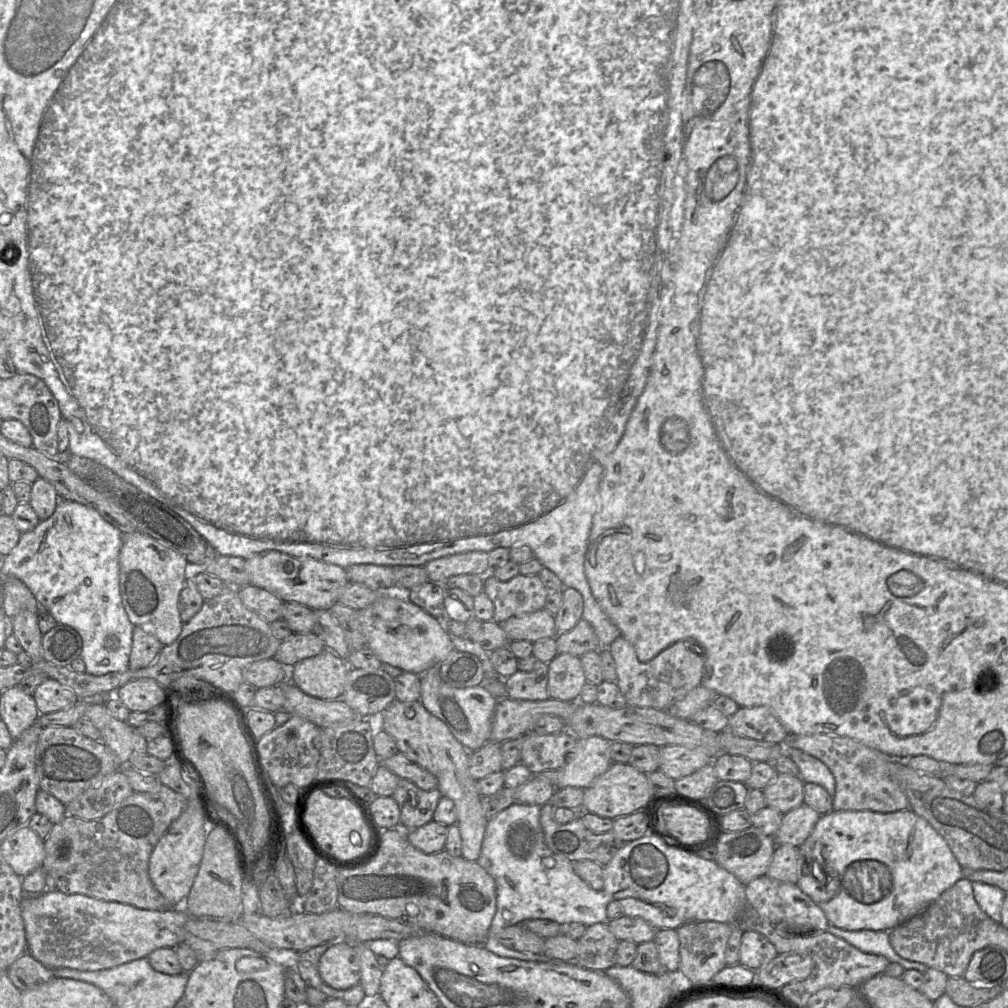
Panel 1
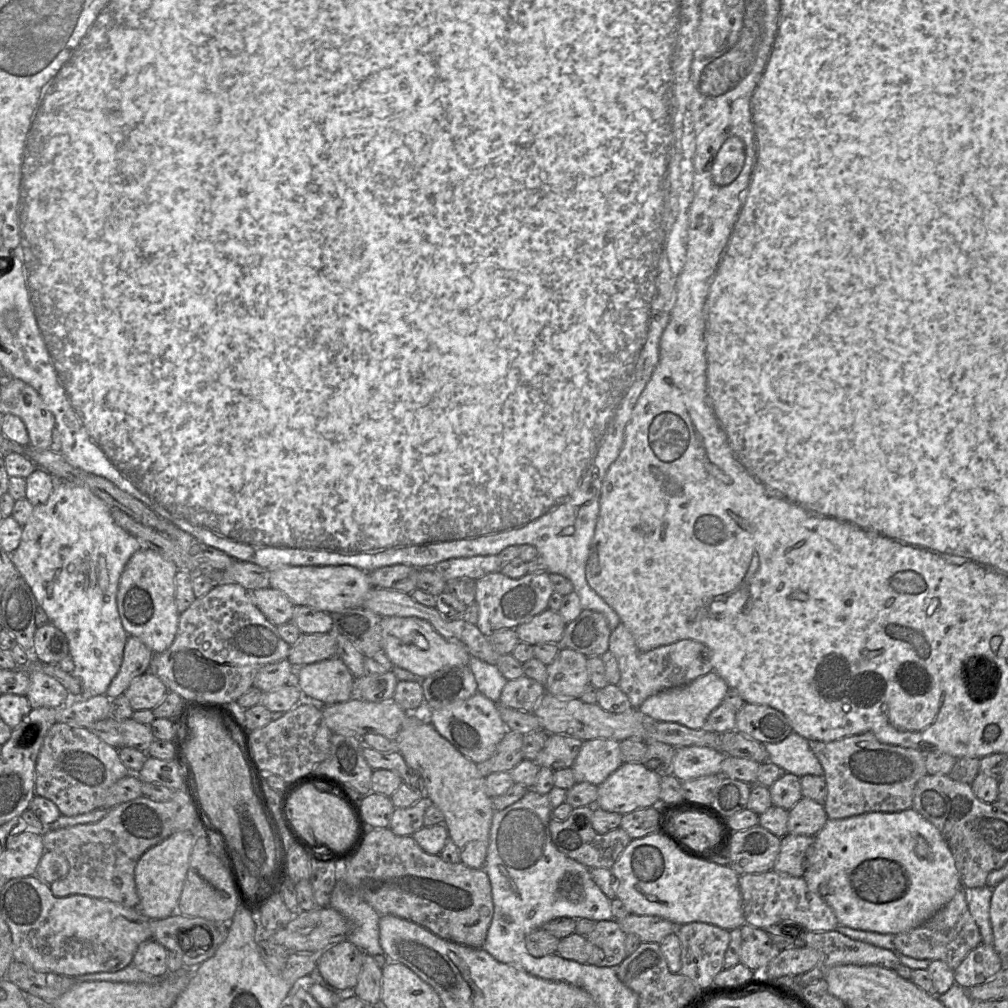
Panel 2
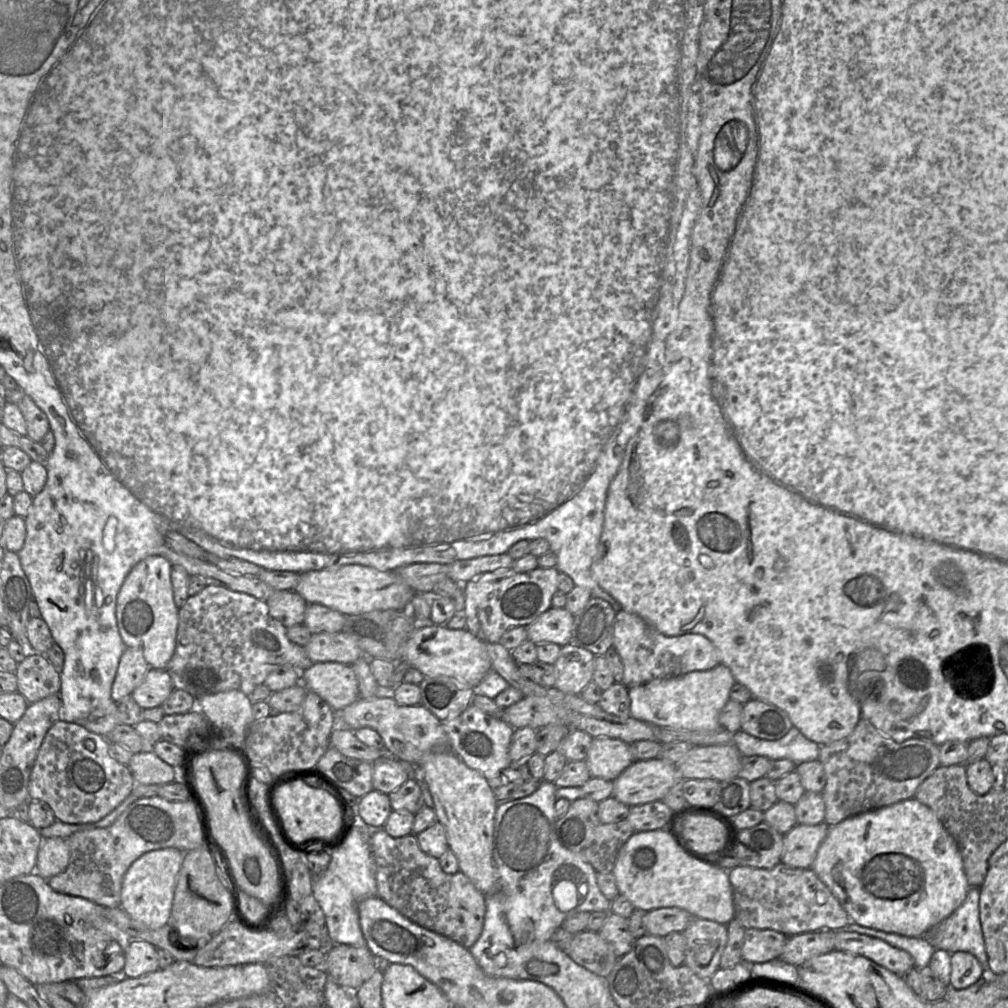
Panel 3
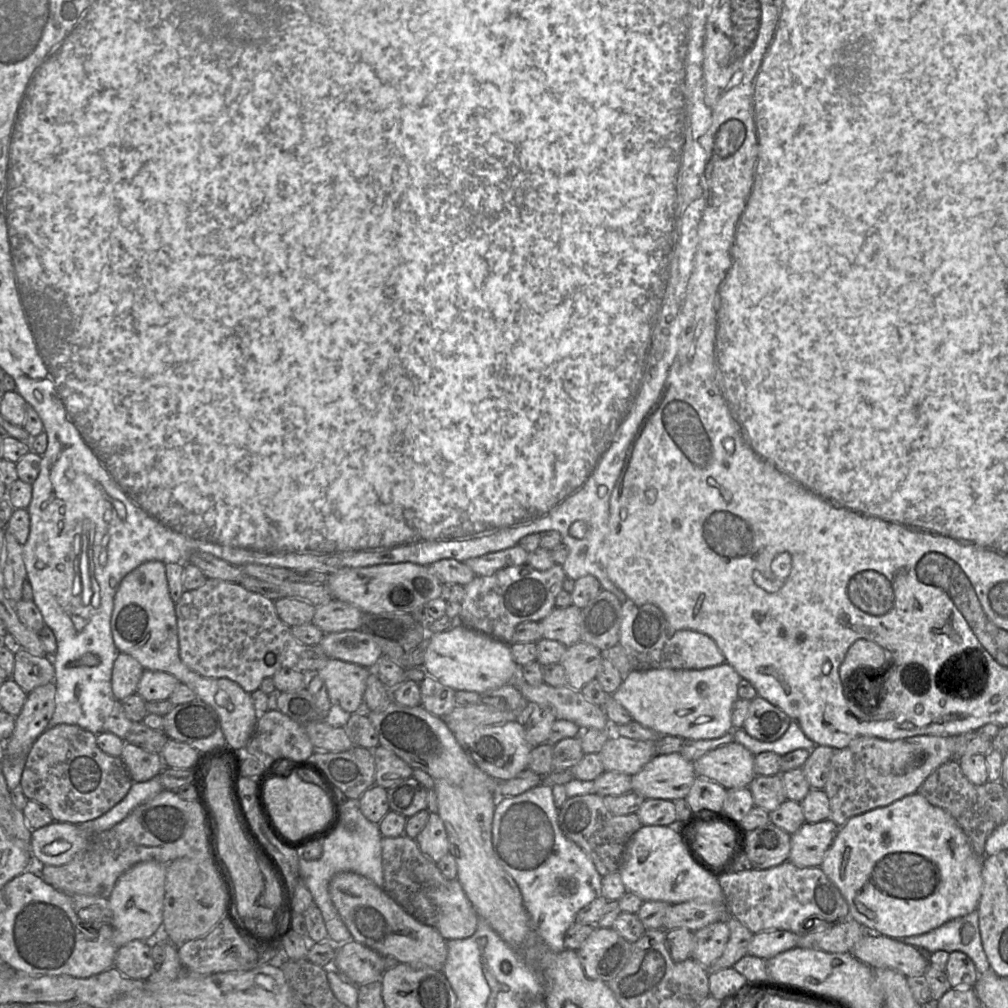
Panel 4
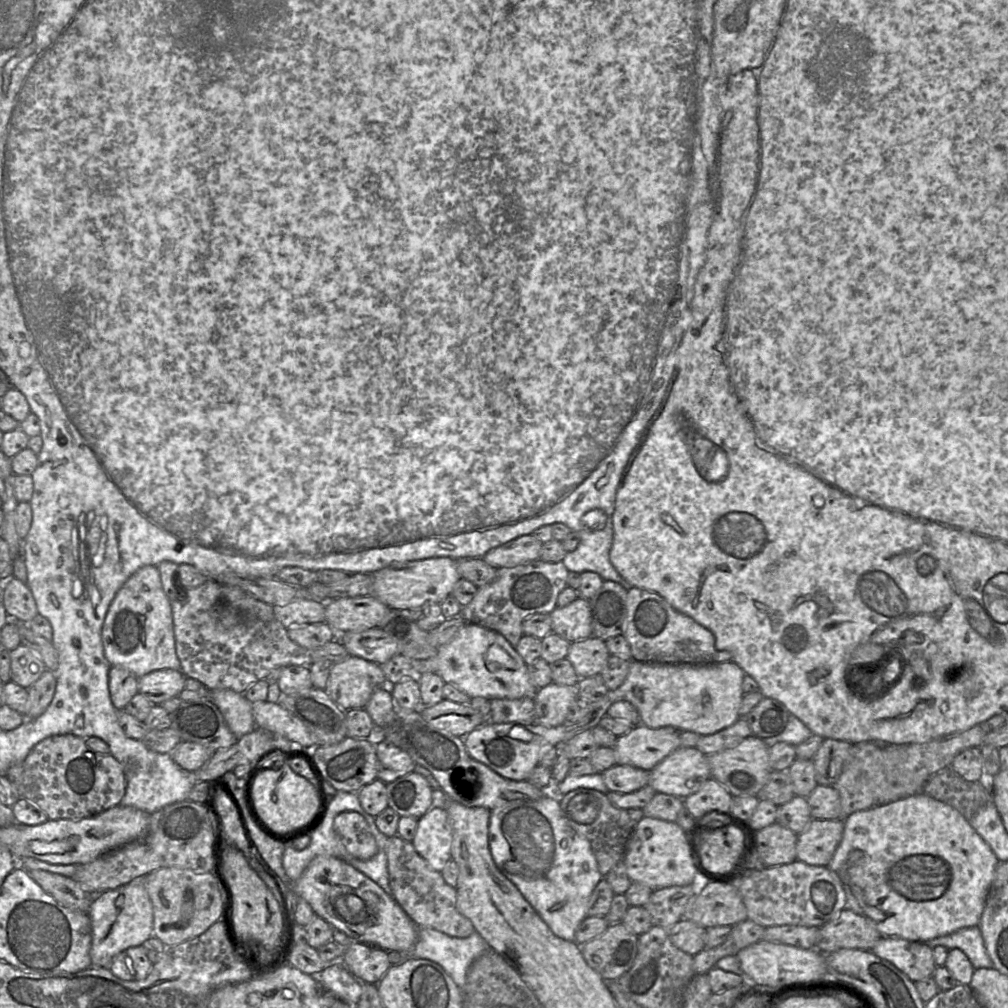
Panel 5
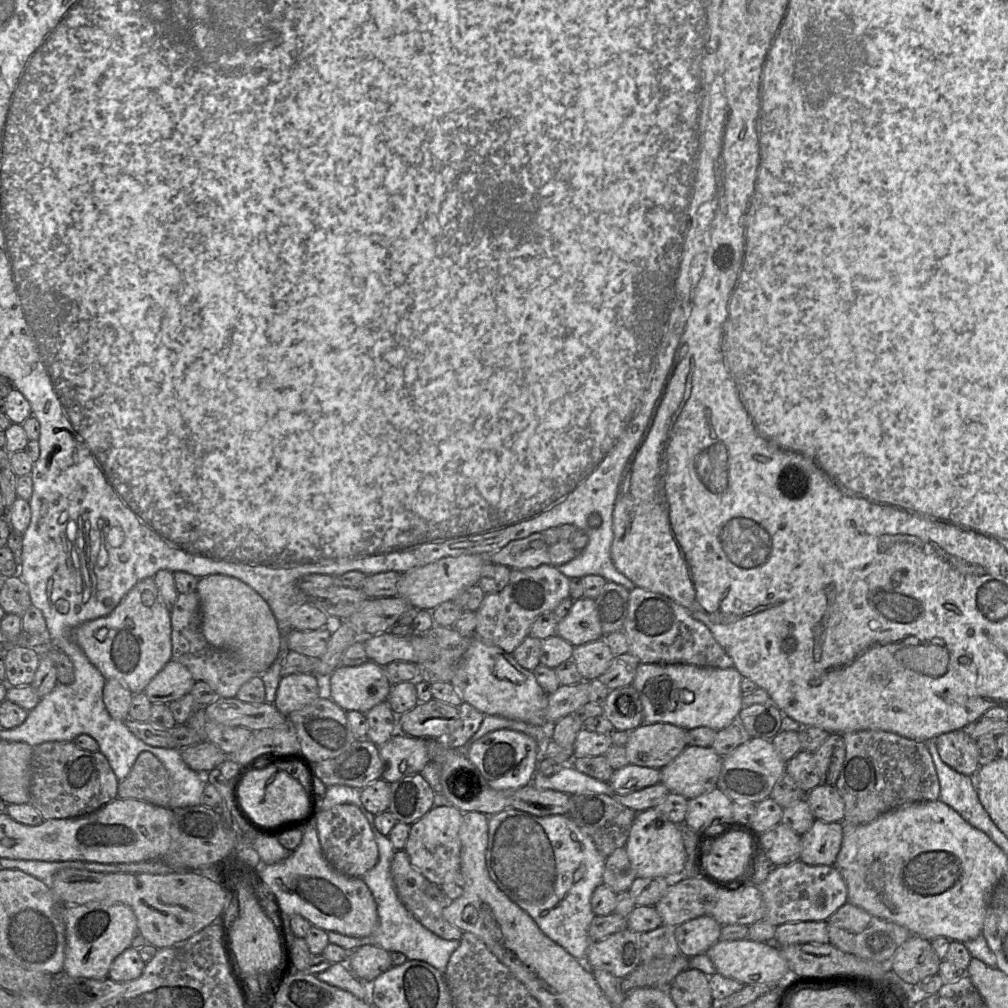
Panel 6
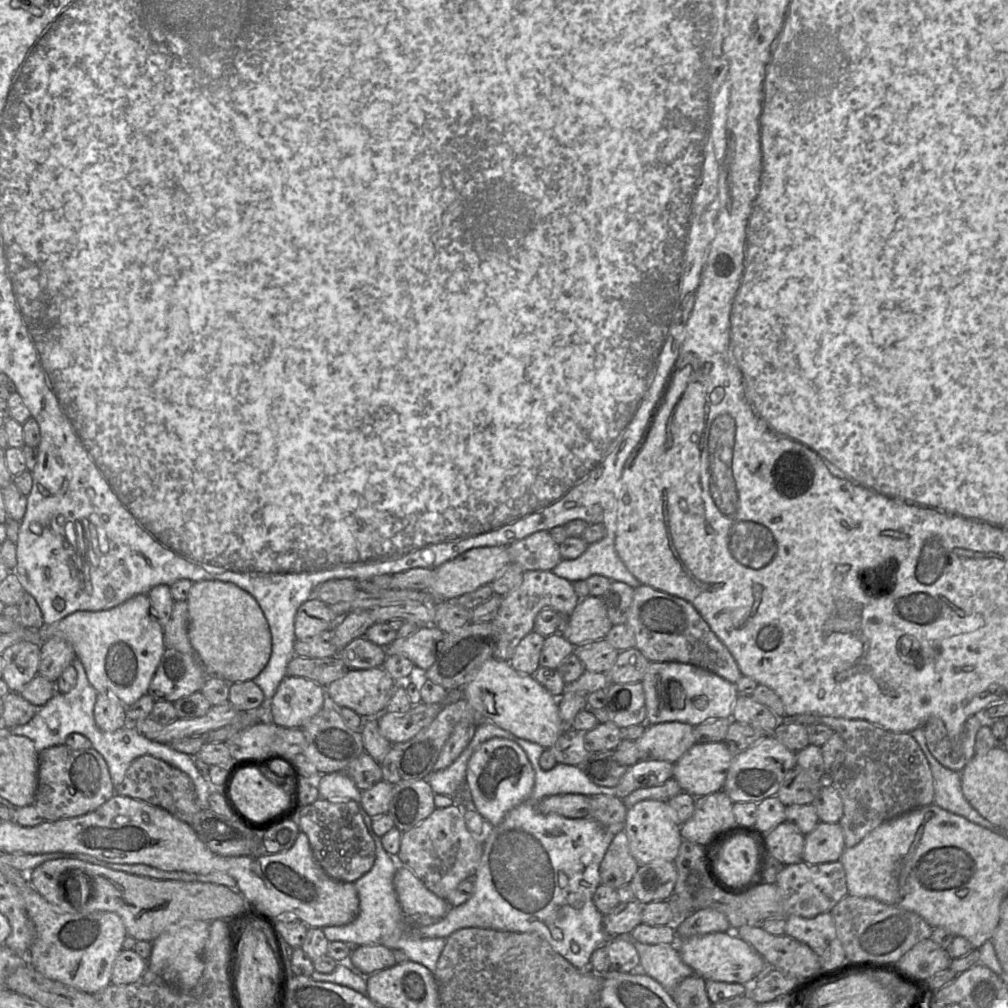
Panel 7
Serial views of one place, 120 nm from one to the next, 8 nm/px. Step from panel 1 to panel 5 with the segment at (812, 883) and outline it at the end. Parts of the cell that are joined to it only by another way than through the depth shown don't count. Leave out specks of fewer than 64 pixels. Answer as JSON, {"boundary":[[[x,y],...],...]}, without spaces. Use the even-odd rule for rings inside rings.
{"boundary":[[[919,792],[845,817],[842,840],[828,867],[843,885],[847,907],[871,921],[882,936],[925,943],[979,925],[999,862],[959,811]]]}

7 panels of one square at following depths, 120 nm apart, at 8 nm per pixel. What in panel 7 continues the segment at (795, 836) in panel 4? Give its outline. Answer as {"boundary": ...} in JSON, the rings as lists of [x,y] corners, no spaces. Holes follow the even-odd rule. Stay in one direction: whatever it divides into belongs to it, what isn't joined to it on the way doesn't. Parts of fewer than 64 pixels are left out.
{"boundary":[[[820,821],[805,835],[803,861],[809,864],[839,861],[845,848],[841,825]]]}

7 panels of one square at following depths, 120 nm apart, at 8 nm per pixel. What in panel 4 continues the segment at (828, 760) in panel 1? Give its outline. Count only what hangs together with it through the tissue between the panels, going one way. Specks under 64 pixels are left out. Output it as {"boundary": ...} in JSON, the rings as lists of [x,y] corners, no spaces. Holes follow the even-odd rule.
{"boundary":[[[919,735],[897,740],[872,736],[860,736],[846,747],[835,750],[830,761],[829,777],[824,791],[830,803],[830,817],[838,826],[848,819],[877,807],[885,807],[894,801],[918,791],[926,778],[938,767],[954,758],[956,736]]]}

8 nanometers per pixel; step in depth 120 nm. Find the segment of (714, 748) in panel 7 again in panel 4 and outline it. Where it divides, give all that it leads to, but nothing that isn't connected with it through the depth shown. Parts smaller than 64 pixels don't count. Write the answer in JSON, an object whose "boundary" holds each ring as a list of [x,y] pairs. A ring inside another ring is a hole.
{"boundary":[[[680,753],[656,755],[631,777],[632,791],[645,800],[685,799],[696,777],[693,762]]]}

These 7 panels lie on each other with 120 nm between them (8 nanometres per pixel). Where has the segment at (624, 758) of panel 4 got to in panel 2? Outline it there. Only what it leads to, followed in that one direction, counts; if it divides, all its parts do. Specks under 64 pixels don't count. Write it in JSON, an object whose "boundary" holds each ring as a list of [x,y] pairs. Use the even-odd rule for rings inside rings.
{"boundary":[[[596,738],[583,742],[583,745],[571,766],[576,783],[588,782],[596,786],[603,783],[624,762],[620,751],[620,742],[610,739]]]}

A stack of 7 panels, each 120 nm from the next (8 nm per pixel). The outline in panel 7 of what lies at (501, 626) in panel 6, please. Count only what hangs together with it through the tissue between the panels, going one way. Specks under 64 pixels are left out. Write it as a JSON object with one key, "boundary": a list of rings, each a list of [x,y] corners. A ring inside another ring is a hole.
{"boundary":[[[527,570],[522,582],[502,596],[499,610],[491,621],[495,632],[494,658],[509,662],[520,641],[534,630],[535,619],[544,608],[553,608],[560,614],[571,615],[580,602],[572,583],[555,575],[552,571]]]}

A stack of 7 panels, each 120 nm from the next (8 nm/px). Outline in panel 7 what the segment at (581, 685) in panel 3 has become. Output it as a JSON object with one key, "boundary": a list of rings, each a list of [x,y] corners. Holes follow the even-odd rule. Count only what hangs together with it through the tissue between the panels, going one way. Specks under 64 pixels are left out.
{"boundary":[[[600,639],[575,646],[573,653],[586,671],[606,673],[615,664],[619,652],[606,639]]]}

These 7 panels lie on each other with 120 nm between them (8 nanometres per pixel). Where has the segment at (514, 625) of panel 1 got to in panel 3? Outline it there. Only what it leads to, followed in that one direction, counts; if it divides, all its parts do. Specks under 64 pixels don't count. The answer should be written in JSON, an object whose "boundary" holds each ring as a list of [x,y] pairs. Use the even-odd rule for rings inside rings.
{"boundary":[[[550,607],[527,626],[528,640],[538,643],[556,643],[565,646],[573,635],[574,615],[565,607]]]}

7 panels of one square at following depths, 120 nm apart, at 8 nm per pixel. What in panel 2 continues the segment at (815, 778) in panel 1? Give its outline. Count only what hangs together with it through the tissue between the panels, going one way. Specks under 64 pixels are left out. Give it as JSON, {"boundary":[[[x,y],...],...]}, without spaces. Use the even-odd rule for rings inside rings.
{"boundary":[[[794,731],[784,740],[778,743],[766,743],[764,747],[768,753],[769,762],[782,768],[784,772],[798,777],[823,776],[822,765],[811,750],[809,741]]]}

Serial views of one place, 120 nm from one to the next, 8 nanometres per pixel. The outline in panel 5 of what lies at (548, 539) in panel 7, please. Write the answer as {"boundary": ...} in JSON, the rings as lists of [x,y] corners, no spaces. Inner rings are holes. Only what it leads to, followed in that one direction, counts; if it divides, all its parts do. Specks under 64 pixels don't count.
{"boundary":[[[527,534],[490,550],[482,558],[495,569],[516,567],[540,560],[543,544],[533,535]]]}

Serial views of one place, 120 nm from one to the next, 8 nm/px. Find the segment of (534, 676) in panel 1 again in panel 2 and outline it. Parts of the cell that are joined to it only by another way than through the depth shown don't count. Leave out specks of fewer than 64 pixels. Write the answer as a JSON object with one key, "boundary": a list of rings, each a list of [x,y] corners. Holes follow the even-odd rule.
{"boundary":[[[523,675],[506,682],[498,703],[511,709],[532,713],[545,693],[543,684]]]}

